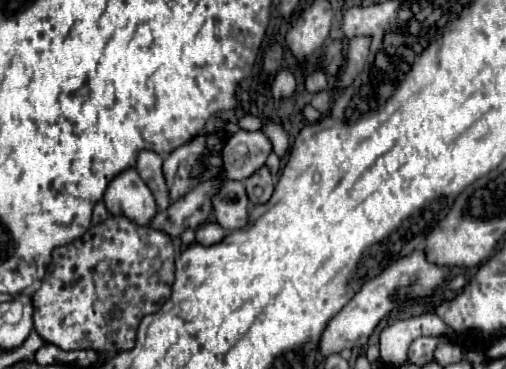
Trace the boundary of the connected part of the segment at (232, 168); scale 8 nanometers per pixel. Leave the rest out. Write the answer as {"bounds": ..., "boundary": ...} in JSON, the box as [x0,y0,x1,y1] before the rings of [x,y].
{"bounds":[220,130,272,180],"boundary":[[[238,130],[224,148],[224,176],[220,180],[244,180],[262,168],[272,152],[270,140],[262,132]]]}

